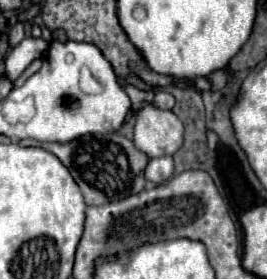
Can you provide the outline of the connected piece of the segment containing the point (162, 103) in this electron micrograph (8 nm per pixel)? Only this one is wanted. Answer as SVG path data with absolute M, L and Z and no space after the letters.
M157 92L153 98L153 106L161 110L171 110L173 104L175 104L175 98L169 92Z

